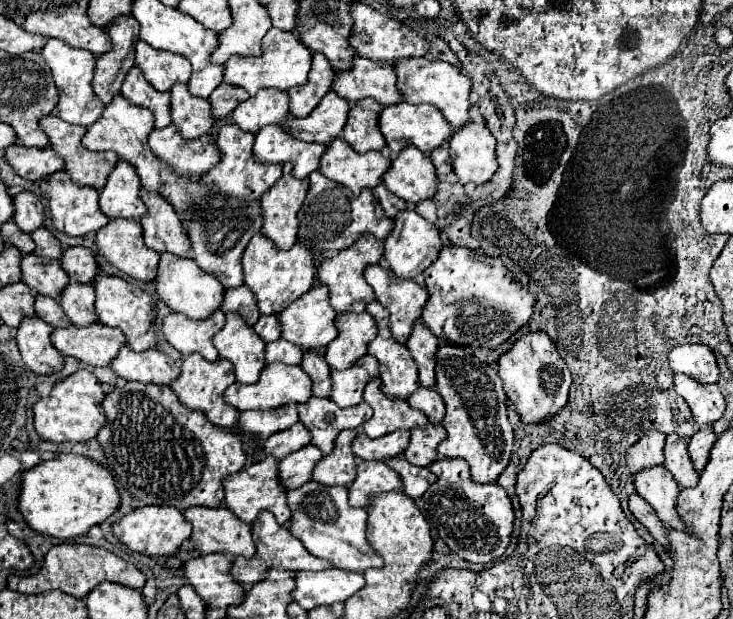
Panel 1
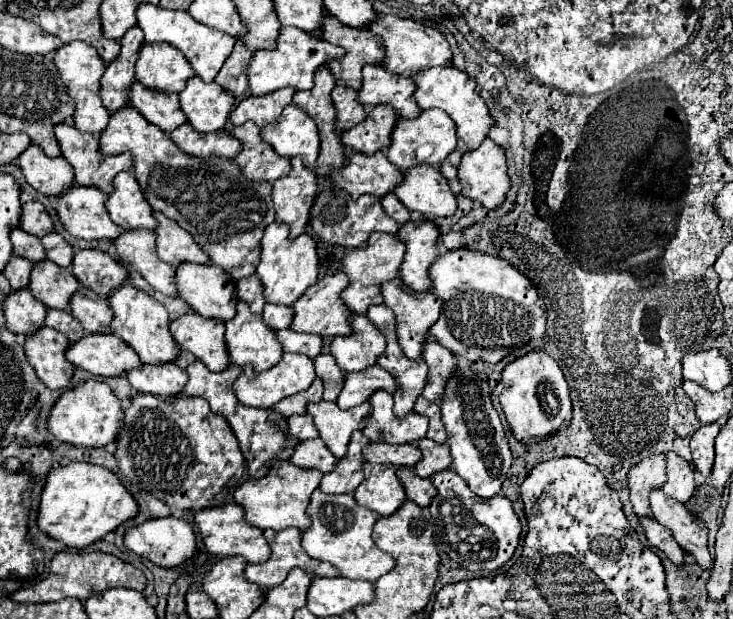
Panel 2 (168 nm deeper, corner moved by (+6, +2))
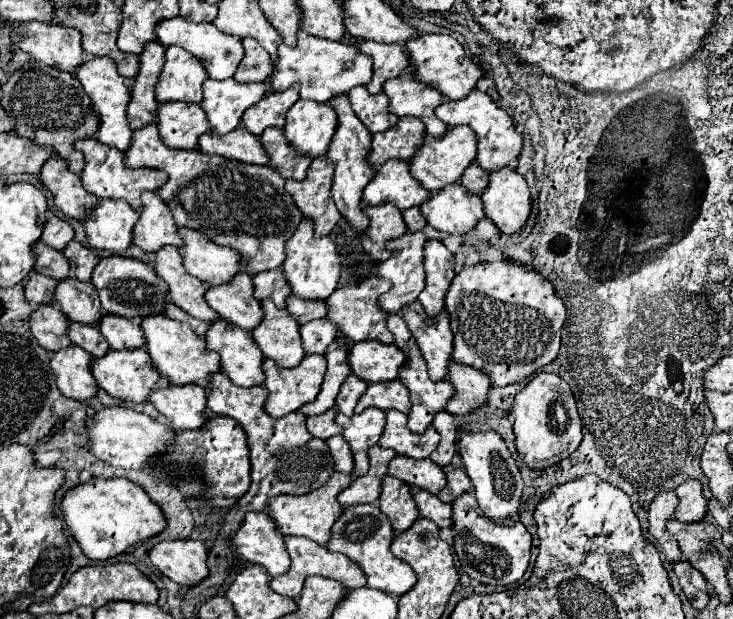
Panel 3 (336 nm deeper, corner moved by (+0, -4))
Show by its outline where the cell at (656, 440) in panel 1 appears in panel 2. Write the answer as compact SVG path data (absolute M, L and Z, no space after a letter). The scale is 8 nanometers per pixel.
M653 455L629 471L629 491L633 511L639 517L653 517L649 493L665 483L665 455Z

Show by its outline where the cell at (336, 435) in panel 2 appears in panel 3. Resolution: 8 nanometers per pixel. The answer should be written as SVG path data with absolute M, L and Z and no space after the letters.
M371 407L353 417L337 413L335 423L343 427L343 437L347 443L351 443L351 451L355 459L355 473L365 475L369 469L367 449L375 445L381 437L381 431L385 427L385 411Z

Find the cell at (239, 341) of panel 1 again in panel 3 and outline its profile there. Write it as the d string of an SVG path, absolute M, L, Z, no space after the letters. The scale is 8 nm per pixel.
M263 299L261 307L265 317L259 327L251 331L253 341L265 359L273 359L279 367L295 367L305 357L299 339L299 325L285 309L277 309L271 299Z

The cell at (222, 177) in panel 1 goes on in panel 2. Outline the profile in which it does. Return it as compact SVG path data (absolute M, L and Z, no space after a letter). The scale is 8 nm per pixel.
M249 121L241 127L233 127L233 137L243 143L243 151L235 157L235 161L241 167L241 173L255 181L269 181L287 175L291 171L291 163L287 157L281 157L261 141L261 129Z

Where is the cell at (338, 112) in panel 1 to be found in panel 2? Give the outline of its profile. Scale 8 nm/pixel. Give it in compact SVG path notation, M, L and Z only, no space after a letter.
M335 87L333 93L333 103L335 103L335 109L337 109L337 127L341 131L345 129L351 129L353 125L359 125L361 121L365 121L367 117L367 111L365 111L365 105L361 105L357 101L357 91L355 89L349 89L349 87Z

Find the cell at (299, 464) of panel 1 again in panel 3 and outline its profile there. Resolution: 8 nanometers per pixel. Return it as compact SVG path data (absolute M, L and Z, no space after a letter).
M343 435L329 437L327 447L333 457L333 469L339 473L353 473L353 455L351 455L351 449L349 449L347 441L343 439Z

